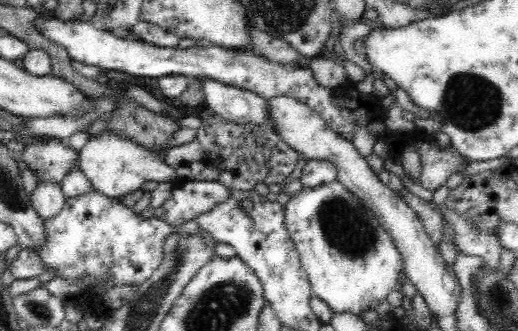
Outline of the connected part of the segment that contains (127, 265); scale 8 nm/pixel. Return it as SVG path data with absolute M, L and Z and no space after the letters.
M93 189L82 196L65 199L61 213L44 223L46 244L37 252L47 269L61 277L88 275L97 285L113 275L113 281L105 289L121 283L140 285L149 279L161 265L163 239L169 234L179 232L203 237L201 231L204 231L201 223L195 221L175 228L157 214L143 219L122 201L111 200Z

